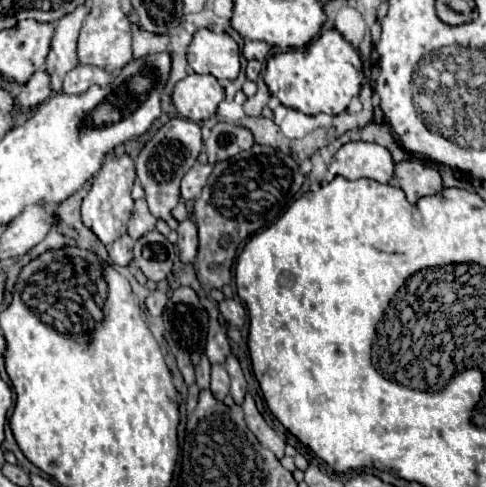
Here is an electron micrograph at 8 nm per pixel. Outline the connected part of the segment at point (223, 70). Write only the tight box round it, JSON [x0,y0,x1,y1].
[188,28,240,80]

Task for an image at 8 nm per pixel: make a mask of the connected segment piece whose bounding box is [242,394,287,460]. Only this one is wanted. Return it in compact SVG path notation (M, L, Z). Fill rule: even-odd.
M246 394L244 402L242 402L242 408L244 408L246 424L248 424L250 432L258 438L258 442L260 442L264 448L272 450L272 452L276 454L276 458L280 460L280 458L284 456L287 445L285 438L275 430L272 430L272 428L264 422L264 418L262 418L262 414L256 410L256 404L254 404L254 400L252 400L250 394Z

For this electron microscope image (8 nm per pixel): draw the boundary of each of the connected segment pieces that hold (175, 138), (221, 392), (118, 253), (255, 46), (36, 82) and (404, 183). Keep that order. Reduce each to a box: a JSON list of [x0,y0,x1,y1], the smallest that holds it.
[[136,118,202,220],[210,364,230,400],[108,234,134,266],[242,40,270,62],[18,70,52,110],[396,160,444,204]]

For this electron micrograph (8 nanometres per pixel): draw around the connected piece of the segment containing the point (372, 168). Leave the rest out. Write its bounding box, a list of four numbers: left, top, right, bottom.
[330,142,394,184]

